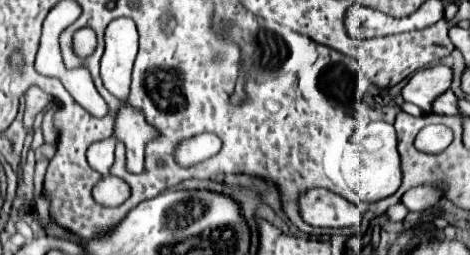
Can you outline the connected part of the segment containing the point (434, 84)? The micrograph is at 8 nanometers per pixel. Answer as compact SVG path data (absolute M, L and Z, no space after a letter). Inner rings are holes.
M441 63L425 67L417 71L403 87L403 99L429 113L433 101L451 87L451 81L453 81L451 67Z

